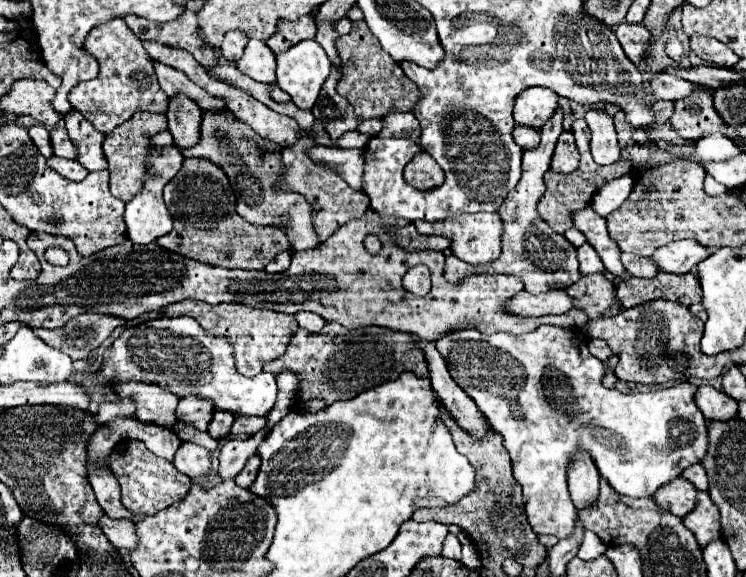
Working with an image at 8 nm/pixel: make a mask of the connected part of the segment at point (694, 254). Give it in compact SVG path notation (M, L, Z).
M682 240L682 242L670 242L658 248L650 258L658 264L662 272L686 274L686 272L694 272L696 264L706 256L708 256L706 248L702 248L698 242Z

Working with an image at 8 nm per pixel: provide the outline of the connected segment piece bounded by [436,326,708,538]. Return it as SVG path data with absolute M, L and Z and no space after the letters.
M538 326L536 330L520 336L510 332L486 336L478 330L460 330L456 336L438 338L436 348L444 356L454 382L468 392L490 426L502 434L504 446L512 456L514 478L524 488L526 518L538 534L554 534L556 538L570 538L574 534L578 510L574 508L566 488L566 470L578 448L590 450L602 478L618 490L618 494L628 498L652 496L662 484L676 478L690 464L700 462L706 454L706 420L694 404L694 386L678 382L670 388L662 386L636 394L606 388L602 384L604 366L596 356L590 356L584 332L558 326Z

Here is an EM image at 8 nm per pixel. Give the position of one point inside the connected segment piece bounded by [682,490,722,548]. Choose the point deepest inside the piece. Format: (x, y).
(704, 521)

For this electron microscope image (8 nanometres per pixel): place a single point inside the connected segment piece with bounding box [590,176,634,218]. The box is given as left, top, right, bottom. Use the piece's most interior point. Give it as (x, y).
(610, 197)

